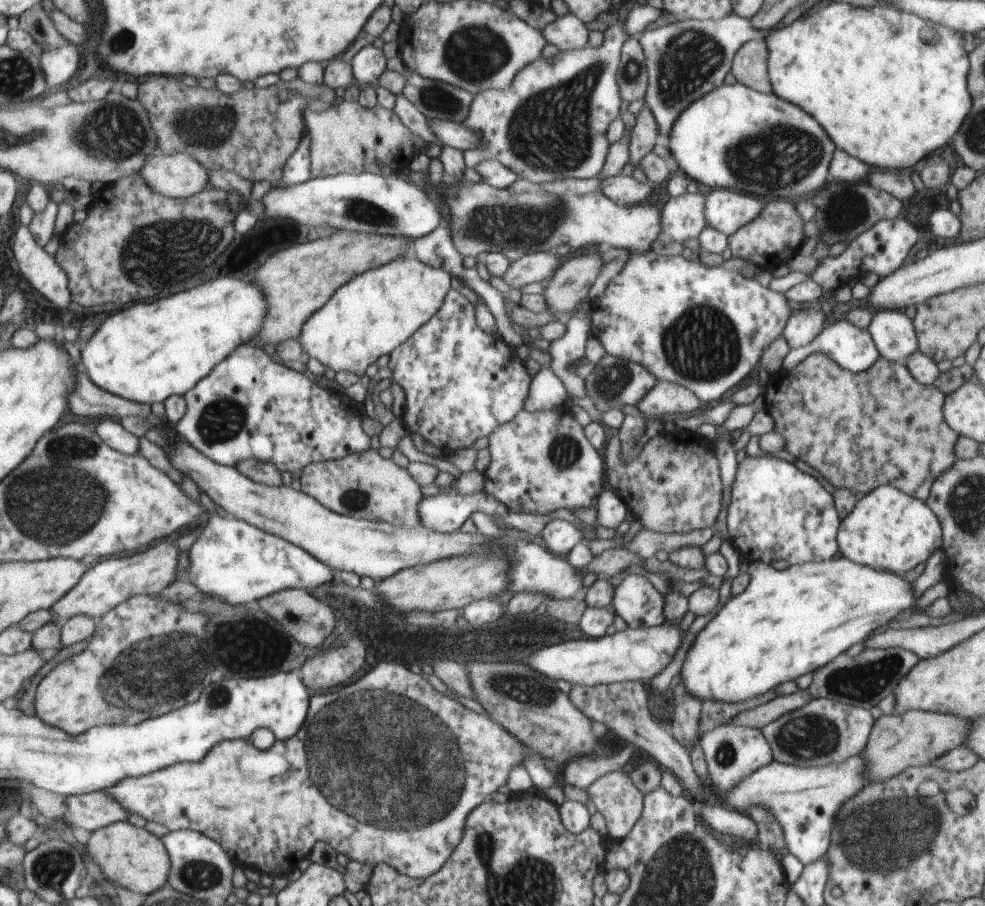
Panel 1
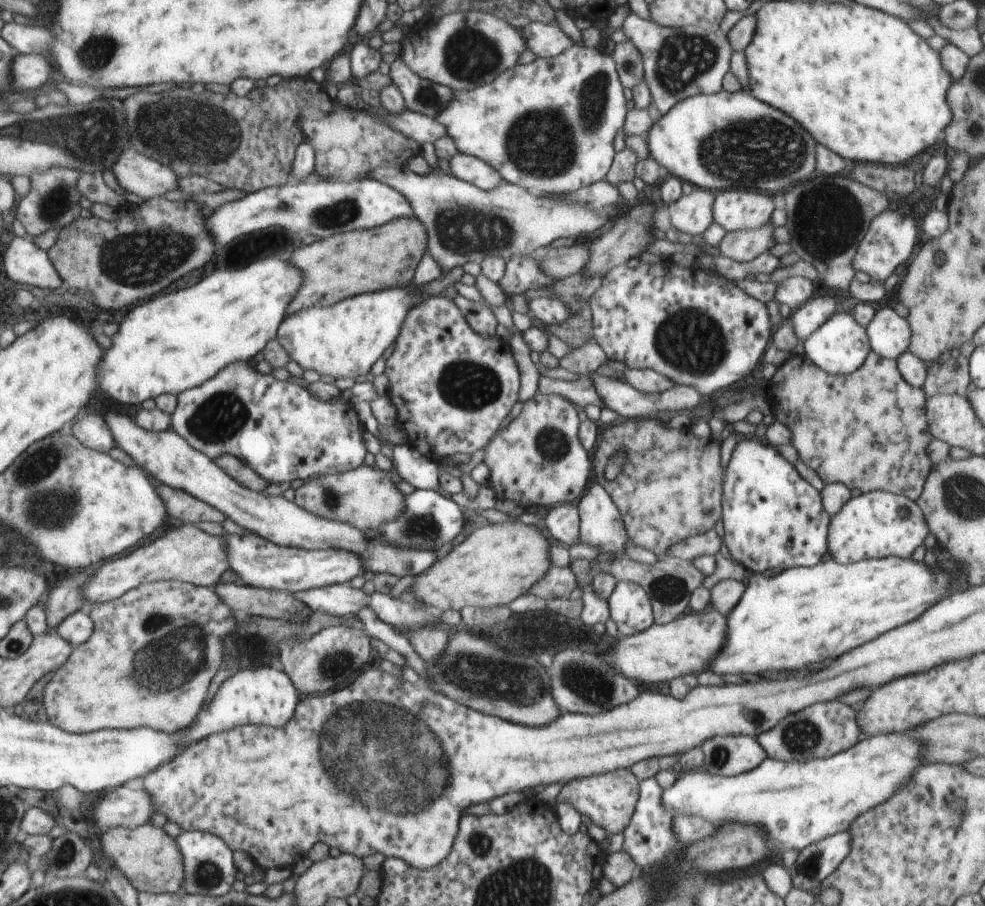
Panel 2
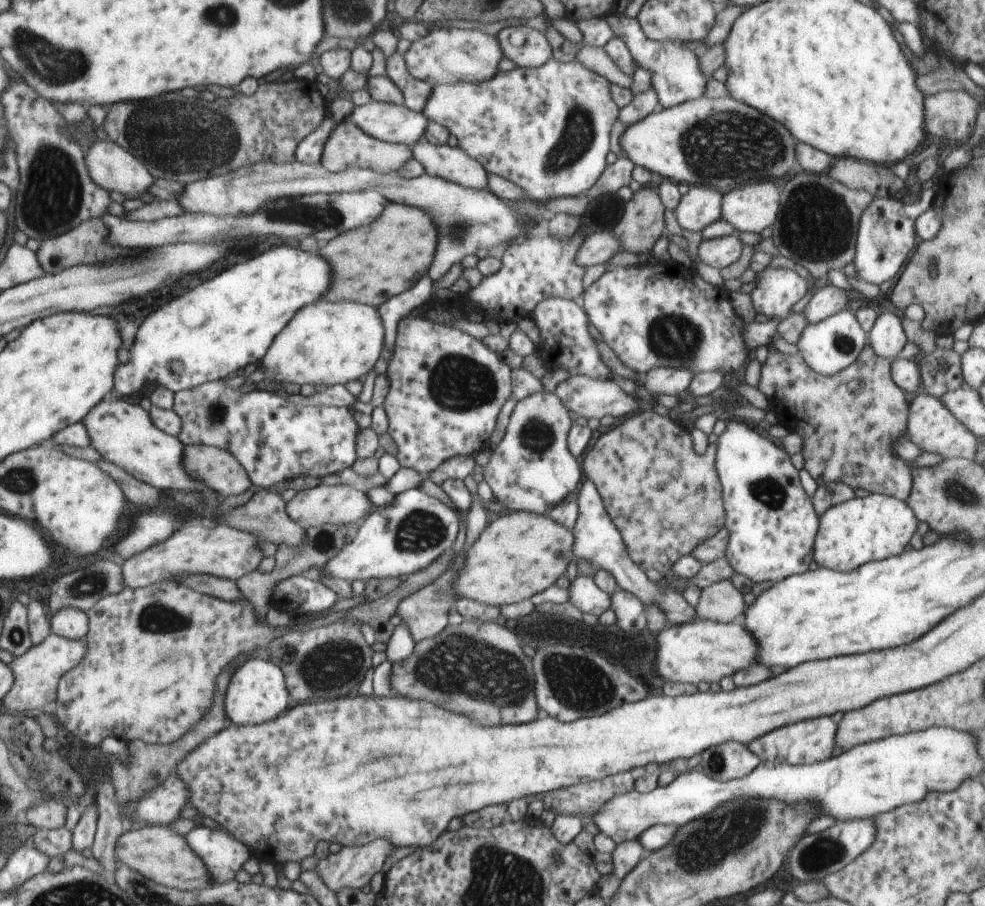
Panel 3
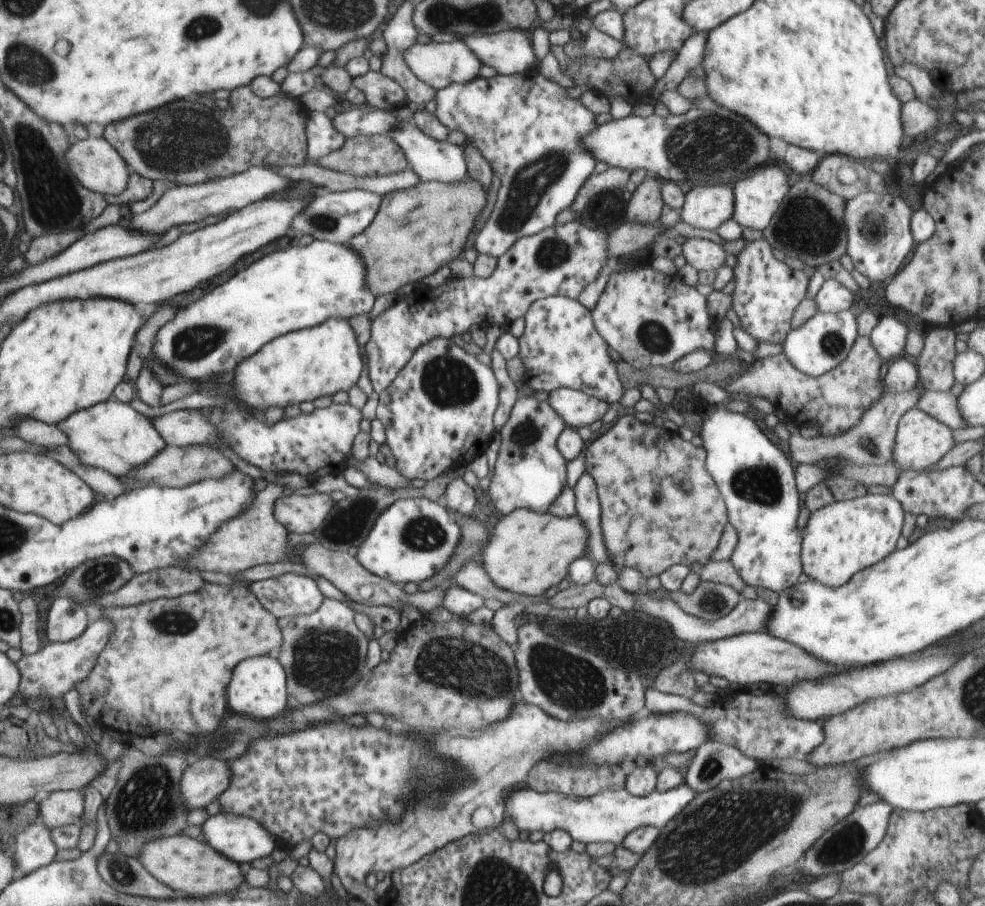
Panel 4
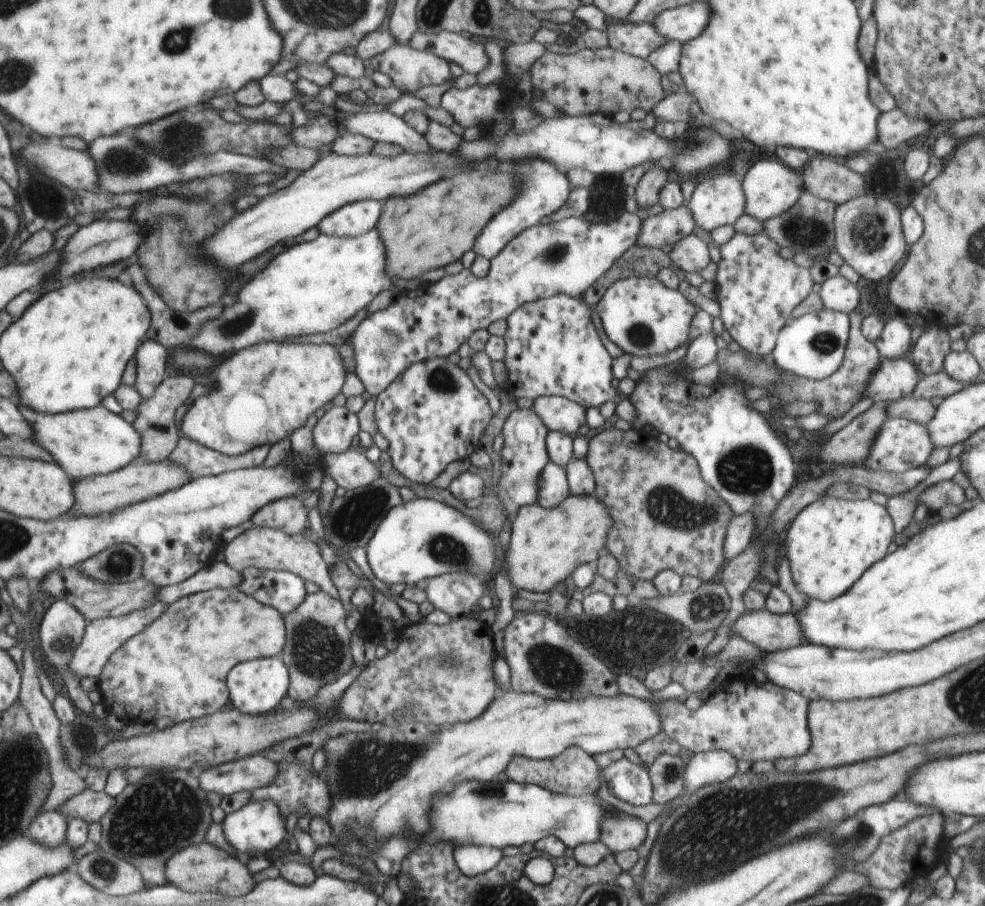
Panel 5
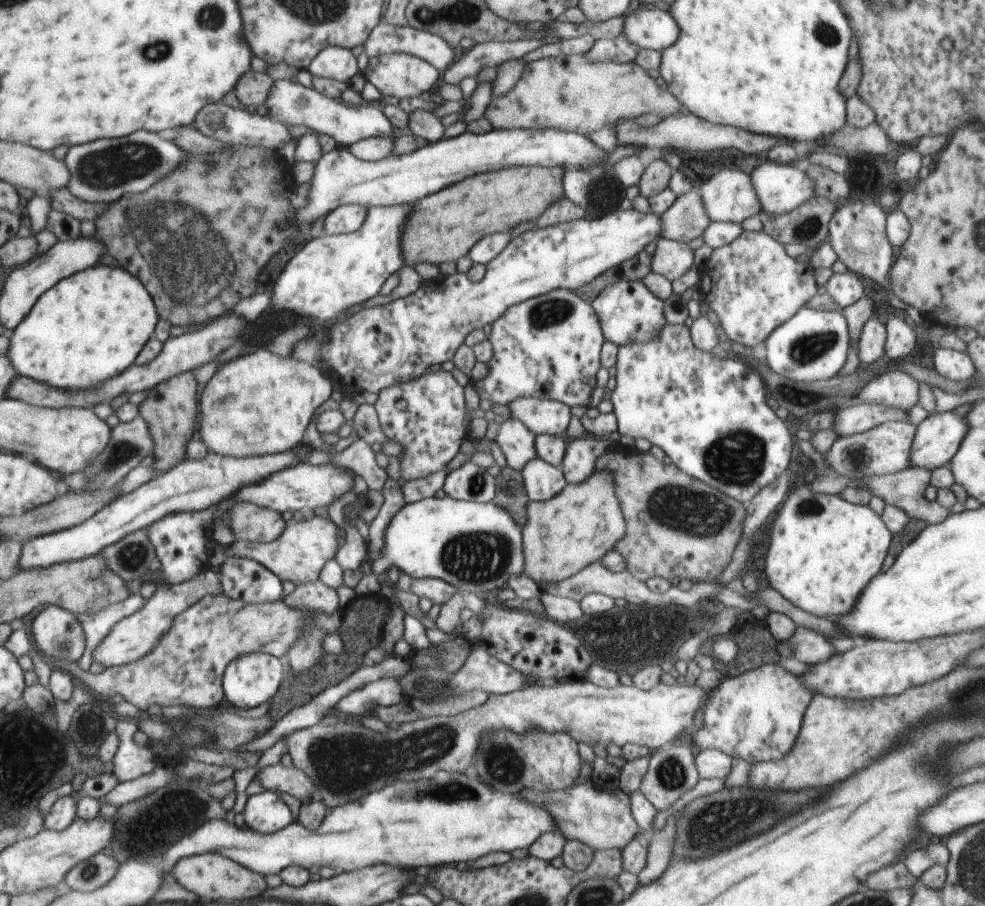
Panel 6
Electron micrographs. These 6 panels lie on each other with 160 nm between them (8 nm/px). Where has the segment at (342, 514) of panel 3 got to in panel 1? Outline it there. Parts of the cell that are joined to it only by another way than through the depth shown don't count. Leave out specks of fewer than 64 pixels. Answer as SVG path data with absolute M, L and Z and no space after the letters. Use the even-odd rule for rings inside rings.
M367 449L363 453L351 454L335 460L312 463L301 470L301 490L304 494L315 498L322 506L332 512L364 519L366 521L380 521L392 526L418 527L421 520L418 516L418 503L423 497L420 486L405 468L397 466L392 459L384 459L378 450Z

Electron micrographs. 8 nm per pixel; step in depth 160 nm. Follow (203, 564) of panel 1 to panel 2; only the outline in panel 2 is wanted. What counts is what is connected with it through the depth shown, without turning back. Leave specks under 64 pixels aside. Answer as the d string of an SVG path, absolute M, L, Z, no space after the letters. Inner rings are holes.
M254 533L244 537L222 536L227 550L229 569L232 569L246 585L263 589L284 591L294 594L298 591L315 589L335 584L344 584L365 572L365 562L360 554L347 550L306 550L285 547L270 542Z

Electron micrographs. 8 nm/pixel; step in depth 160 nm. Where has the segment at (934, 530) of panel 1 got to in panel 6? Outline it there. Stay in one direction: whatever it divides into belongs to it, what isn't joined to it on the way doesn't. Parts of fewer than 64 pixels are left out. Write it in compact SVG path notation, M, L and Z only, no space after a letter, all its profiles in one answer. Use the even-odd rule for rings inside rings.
M800 486L789 491L771 519L762 572L774 591L804 612L824 618L843 617L855 609L868 582L878 576L890 542L891 532L870 507Z

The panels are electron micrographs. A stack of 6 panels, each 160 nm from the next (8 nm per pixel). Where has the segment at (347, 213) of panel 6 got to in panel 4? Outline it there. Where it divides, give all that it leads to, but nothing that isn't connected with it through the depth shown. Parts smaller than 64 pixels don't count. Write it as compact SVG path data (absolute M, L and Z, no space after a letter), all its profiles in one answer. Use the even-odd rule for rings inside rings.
M364 189L322 193L294 219L291 234L310 234L314 239L346 245L370 226L382 199L379 194Z

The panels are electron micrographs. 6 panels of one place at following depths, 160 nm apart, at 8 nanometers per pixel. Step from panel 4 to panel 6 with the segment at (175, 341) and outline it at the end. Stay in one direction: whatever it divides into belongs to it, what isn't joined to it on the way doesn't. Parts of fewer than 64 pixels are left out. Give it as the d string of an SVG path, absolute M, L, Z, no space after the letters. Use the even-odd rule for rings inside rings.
M413 204L368 207L362 226L353 233L323 234L308 241L280 274L274 286L274 308L290 310L313 321L332 323L350 306L374 298L394 272L408 265L401 241Z

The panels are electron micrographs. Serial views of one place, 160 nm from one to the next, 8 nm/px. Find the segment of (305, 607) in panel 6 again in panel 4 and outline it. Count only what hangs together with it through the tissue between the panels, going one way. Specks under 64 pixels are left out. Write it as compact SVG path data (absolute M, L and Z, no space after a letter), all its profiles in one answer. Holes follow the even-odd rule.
M326 597L312 614L297 617L282 617L280 630L283 643L276 656L287 674L287 693L294 702L311 705L320 698L348 690L360 677L368 672L366 652L369 639L356 626L354 610L346 603Z

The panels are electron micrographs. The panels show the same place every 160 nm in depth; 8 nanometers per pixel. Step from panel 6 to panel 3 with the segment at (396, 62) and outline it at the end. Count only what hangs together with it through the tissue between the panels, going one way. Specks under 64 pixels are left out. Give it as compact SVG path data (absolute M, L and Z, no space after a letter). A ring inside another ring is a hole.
M448 28L430 30L429 34L416 40L404 55L408 72L413 78L432 87L456 83L482 83L498 72L498 64L504 58L502 46L496 35L477 29Z

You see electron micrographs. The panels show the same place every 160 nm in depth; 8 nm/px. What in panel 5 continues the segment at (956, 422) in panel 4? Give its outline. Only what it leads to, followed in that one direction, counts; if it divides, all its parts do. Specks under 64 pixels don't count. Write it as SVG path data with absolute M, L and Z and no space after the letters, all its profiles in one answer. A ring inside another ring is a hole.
M916 396L890 401L885 406L885 415L888 419L903 418L924 426L935 412L936 407L932 406L929 399Z

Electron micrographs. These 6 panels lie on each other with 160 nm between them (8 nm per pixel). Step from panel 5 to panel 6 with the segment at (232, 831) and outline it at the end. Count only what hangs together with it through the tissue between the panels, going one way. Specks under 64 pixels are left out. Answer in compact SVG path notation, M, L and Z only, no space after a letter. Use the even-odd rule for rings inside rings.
M275 791L248 797L242 811L245 826L260 834L275 833L294 820L290 808Z

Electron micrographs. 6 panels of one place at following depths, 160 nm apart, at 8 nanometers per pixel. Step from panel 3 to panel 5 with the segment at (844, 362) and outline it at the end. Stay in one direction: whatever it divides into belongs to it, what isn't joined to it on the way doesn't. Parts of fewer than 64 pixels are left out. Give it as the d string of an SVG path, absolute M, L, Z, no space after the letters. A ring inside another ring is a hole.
M822 308L816 312L791 317L778 333L771 362L782 371L796 377L819 381L834 374L842 364L849 339L849 315Z

